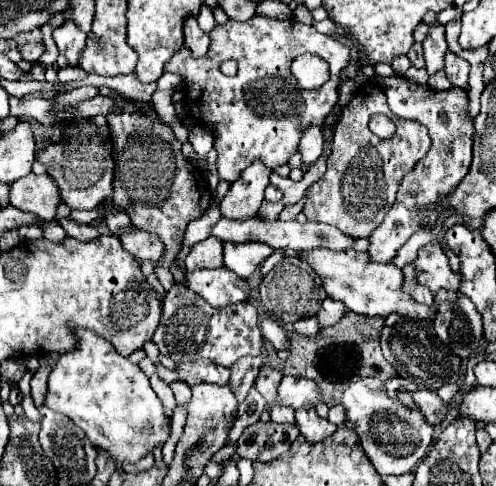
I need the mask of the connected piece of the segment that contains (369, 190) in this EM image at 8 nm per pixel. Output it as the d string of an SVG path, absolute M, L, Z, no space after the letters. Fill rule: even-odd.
M376 82L360 86L334 126L334 144L328 158L328 170L306 190L306 218L310 222L332 224L350 238L368 238L394 204L402 178L418 160L426 156L428 148L428 130L414 120L404 120L392 114L386 104L386 96ZM376 112L386 114L396 124L396 134L390 142L380 140L368 128L368 122Z

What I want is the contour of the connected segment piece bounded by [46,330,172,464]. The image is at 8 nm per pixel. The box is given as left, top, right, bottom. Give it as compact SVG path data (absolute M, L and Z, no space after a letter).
M76 330L78 346L72 352L60 356L58 364L52 368L48 378L46 406L54 412L66 414L78 428L86 432L86 438L100 450L104 450L116 464L136 464L148 452L154 452L156 446L162 446L170 438L172 420L164 416L164 404L150 388L148 376L134 366L128 358L116 354L110 342L90 330Z

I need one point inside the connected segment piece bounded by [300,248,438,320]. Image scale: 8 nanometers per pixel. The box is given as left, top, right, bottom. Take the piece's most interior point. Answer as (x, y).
(366, 287)

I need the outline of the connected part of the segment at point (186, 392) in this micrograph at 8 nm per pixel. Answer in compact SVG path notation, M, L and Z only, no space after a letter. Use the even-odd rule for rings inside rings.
M178 380L178 382L172 382L170 384L174 396L176 396L176 402L178 404L186 404L190 400L190 386L184 382L184 380Z

